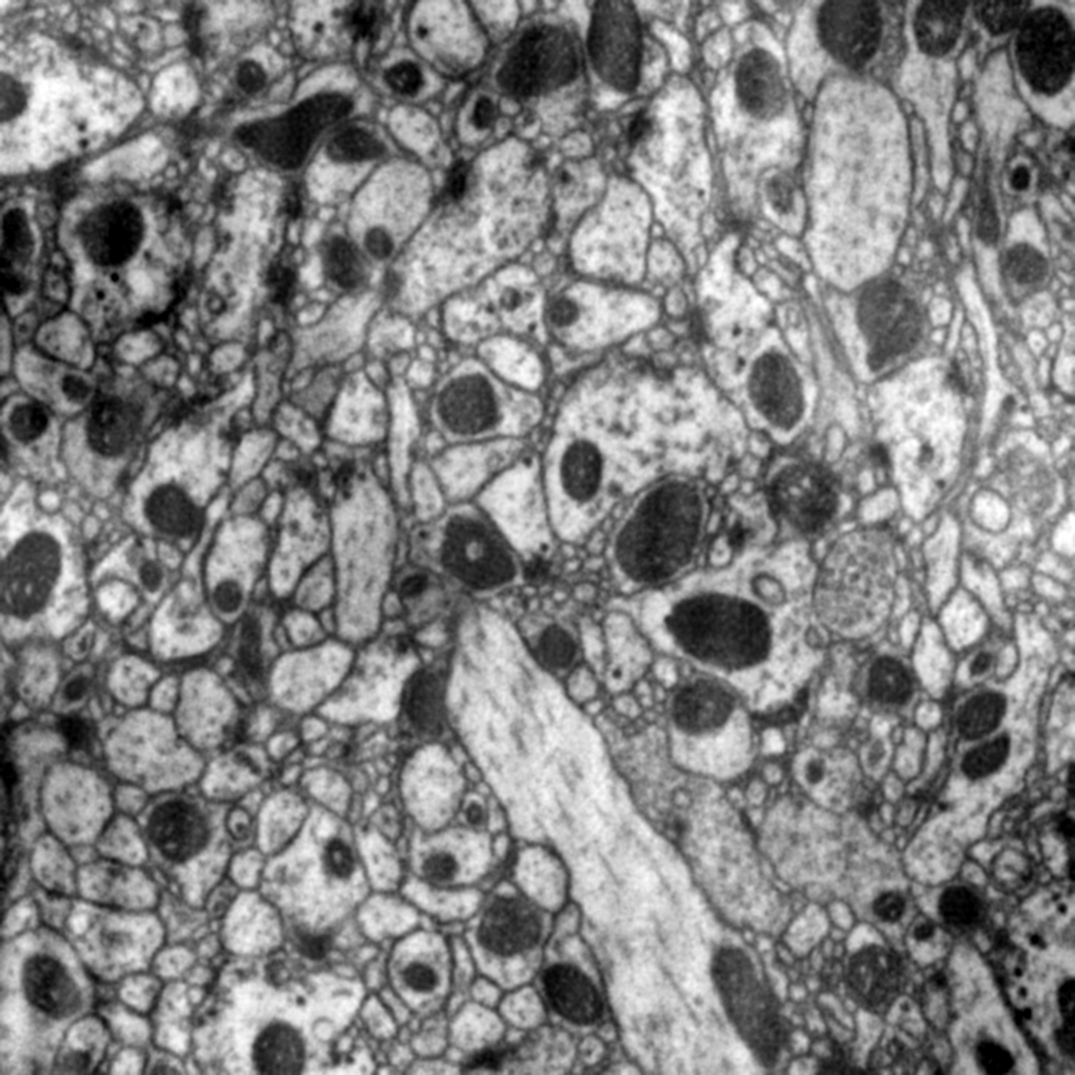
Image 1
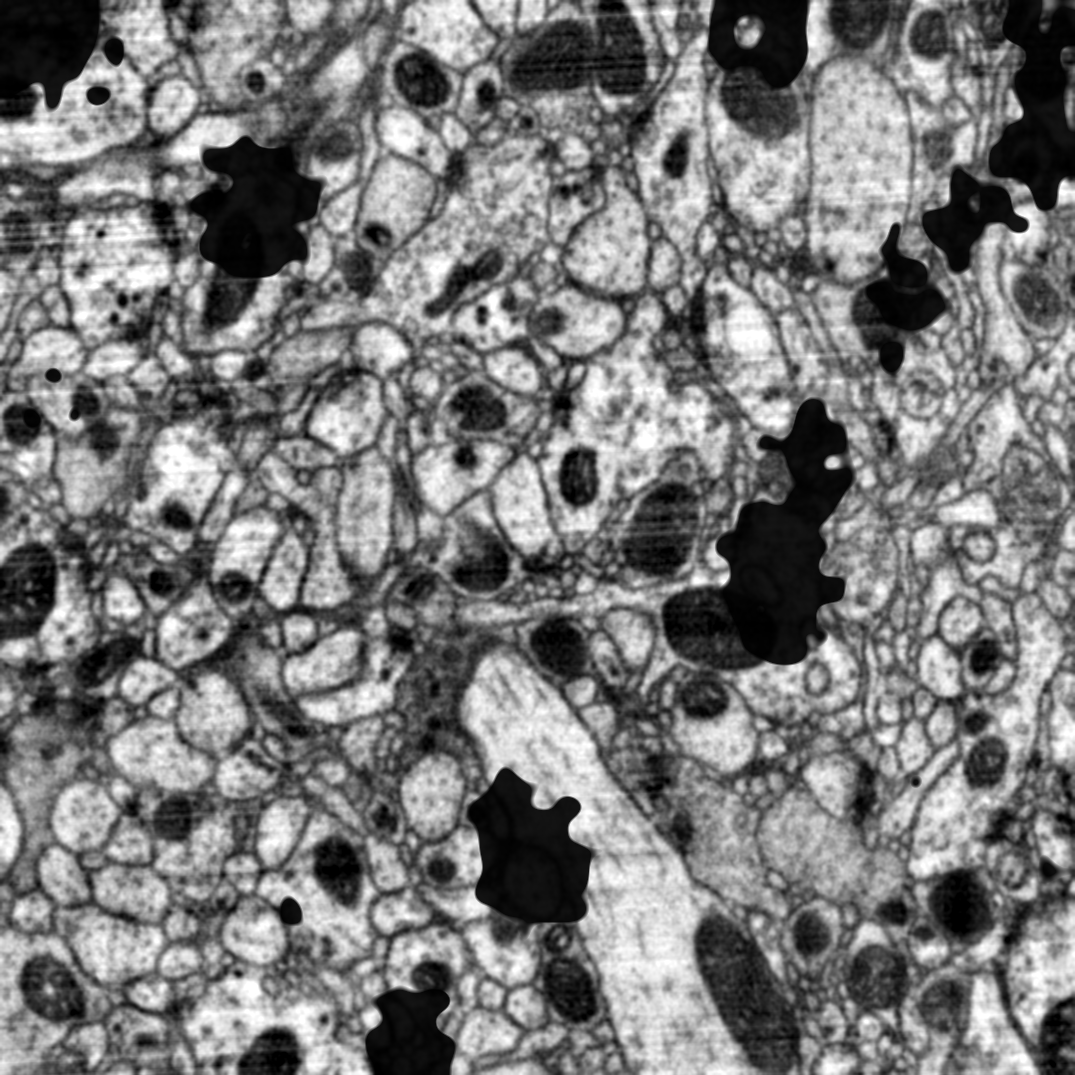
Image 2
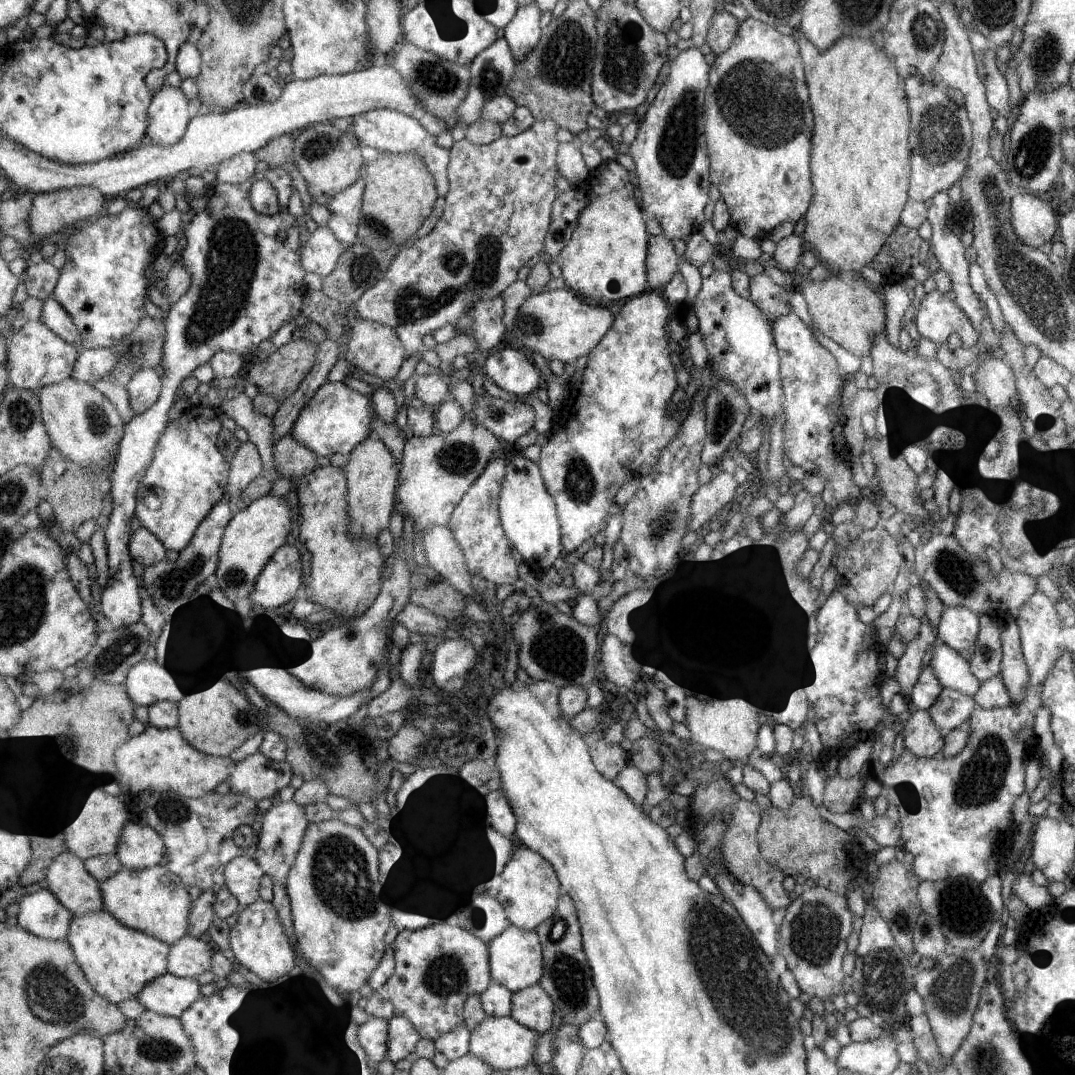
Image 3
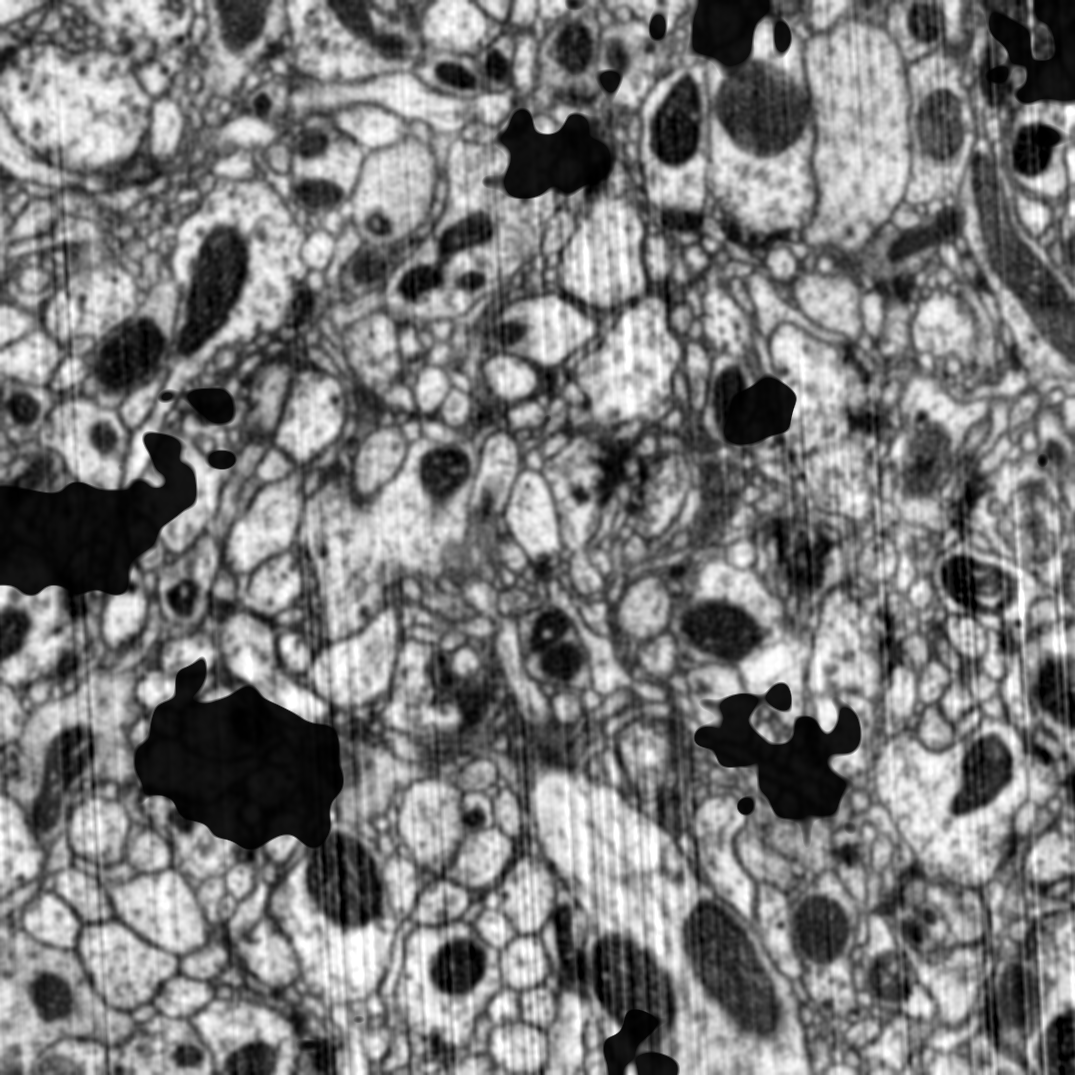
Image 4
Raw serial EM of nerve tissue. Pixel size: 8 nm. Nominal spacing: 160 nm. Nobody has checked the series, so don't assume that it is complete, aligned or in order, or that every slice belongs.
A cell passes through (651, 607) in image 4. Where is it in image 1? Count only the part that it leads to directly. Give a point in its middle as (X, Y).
(631, 656)

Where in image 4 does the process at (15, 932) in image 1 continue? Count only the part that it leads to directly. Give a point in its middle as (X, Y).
(47, 917)

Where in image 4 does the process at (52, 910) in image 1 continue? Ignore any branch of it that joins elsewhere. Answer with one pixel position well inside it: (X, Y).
(128, 972)

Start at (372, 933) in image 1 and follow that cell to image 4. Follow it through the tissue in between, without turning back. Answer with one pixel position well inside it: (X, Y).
(443, 902)

